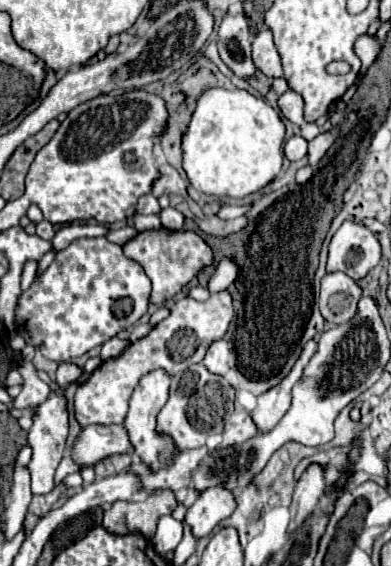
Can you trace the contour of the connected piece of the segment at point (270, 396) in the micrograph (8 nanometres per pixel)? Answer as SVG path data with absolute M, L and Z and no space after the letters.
M308 340L306 346L300 352L296 364L288 372L288 376L278 386L274 386L274 388L270 388L270 390L266 390L264 394L258 396L258 406L252 412L252 420L256 422L256 426L258 426L260 432L266 432L266 430L274 428L282 420L282 416L288 412L290 400L292 400L290 390L300 380L304 366L308 364L310 356L314 354L314 348L316 348L316 342Z

